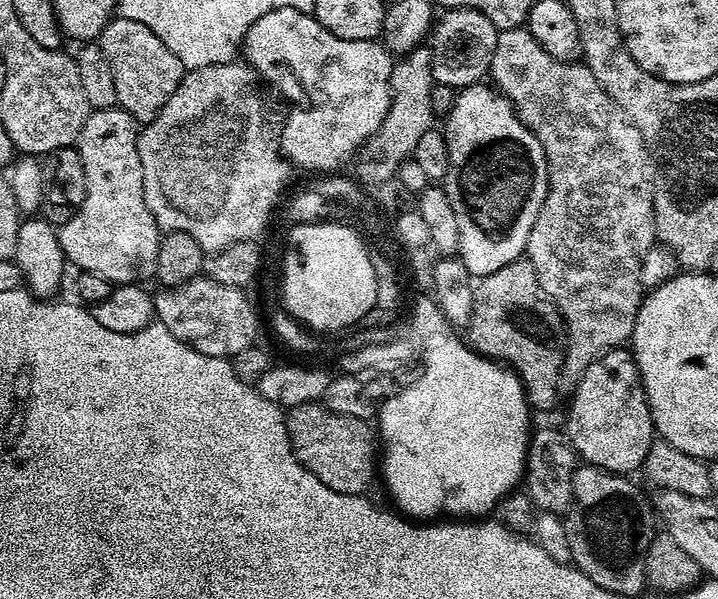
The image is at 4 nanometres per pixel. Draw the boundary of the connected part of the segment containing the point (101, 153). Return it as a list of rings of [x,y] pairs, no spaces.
[[[119,106],[115,108],[98,108],[88,113],[88,121],[84,124],[84,131],[81,132],[78,141],[78,151],[82,158],[82,166],[86,170],[86,198],[82,202],[82,206],[67,220],[65,224],[59,225],[58,231],[60,234],[60,245],[64,251],[64,259],[69,265],[72,264],[76,270],[80,272],[89,272],[90,274],[98,274],[98,278],[106,278],[114,286],[122,284],[140,284],[148,282],[144,280],[152,280],[156,274],[156,263],[158,262],[158,250],[160,249],[161,231],[158,225],[154,222],[154,214],[150,214],[150,210],[146,206],[146,198],[142,190],[142,162],[138,158],[138,121]]]

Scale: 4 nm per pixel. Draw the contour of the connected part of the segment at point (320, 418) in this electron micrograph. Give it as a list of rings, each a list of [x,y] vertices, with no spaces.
[[[320,402],[287,409],[286,419],[292,453],[318,482],[326,482],[338,494],[359,496],[369,491],[372,475],[378,472],[378,436],[368,420],[334,414]]]

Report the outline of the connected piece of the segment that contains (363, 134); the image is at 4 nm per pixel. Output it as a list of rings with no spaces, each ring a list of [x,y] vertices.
[[[293,8],[270,10],[270,14],[264,14],[262,18],[250,28],[247,35],[244,36],[242,56],[248,67],[260,77],[265,85],[273,84],[274,87],[280,88],[281,94],[292,103],[292,109],[289,110],[288,116],[286,112],[287,128],[282,136],[282,148],[286,153],[287,159],[291,161],[295,167],[297,164],[298,167],[305,168],[308,172],[316,172],[314,174],[339,173],[341,169],[343,169],[340,167],[346,162],[348,164],[349,161],[363,149],[364,145],[372,139],[373,134],[382,126],[382,122],[390,110],[390,102],[392,101],[390,78],[392,77],[392,66],[394,63],[392,53],[384,47],[383,43],[377,42],[376,40],[347,40],[346,38],[338,38],[334,34],[330,34],[330,30],[323,28],[323,26],[316,21],[315,15],[299,12]]]

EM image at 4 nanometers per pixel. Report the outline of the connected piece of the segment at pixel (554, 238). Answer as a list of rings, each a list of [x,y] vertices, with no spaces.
[[[527,27],[506,30],[497,35],[494,58],[490,69],[490,80],[498,91],[512,103],[516,115],[536,135],[542,150],[546,154],[548,193],[544,199],[542,210],[538,210],[538,222],[534,222],[534,230],[530,230],[526,259],[534,266],[534,274],[538,278],[538,286],[541,292],[550,301],[551,307],[553,304],[560,311],[560,316],[564,319],[565,326],[568,327],[568,348],[563,349],[564,367],[562,376],[565,381],[572,380],[571,382],[576,382],[583,376],[585,370],[594,363],[597,356],[604,356],[612,348],[625,347],[632,338],[634,322],[642,299],[640,263],[643,260],[643,255],[657,243],[656,219],[654,218],[654,206],[652,205],[653,169],[650,167],[648,147],[640,131],[632,125],[632,121],[616,107],[613,100],[604,93],[602,86],[598,86],[598,82],[587,64],[583,62],[566,64],[561,60],[550,58],[550,54],[546,54],[546,50],[542,50],[542,46],[538,46],[538,42],[534,42],[534,38],[528,33]]]

